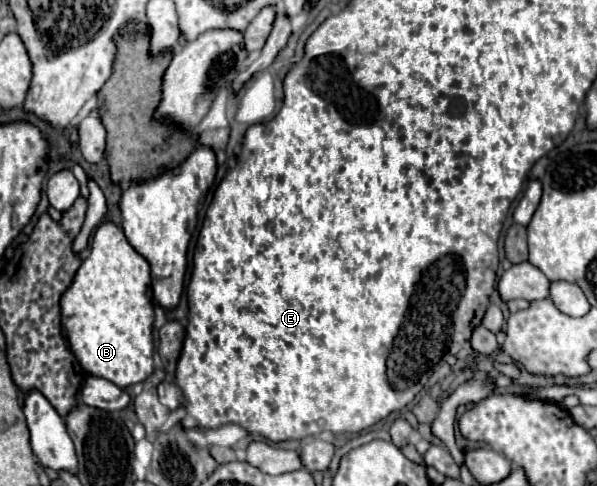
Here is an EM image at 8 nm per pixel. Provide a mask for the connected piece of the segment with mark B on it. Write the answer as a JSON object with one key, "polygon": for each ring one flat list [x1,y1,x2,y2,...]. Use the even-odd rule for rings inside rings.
{"polygon":[[101,223,89,245,89,255,83,259,65,295,61,295,63,335,75,359,85,369,85,373,103,377,121,389,141,383,153,373,151,331,153,331,155,311,153,311,153,297,149,293,149,283,151,283,149,263,129,245,123,229,119,229,115,223]]}

